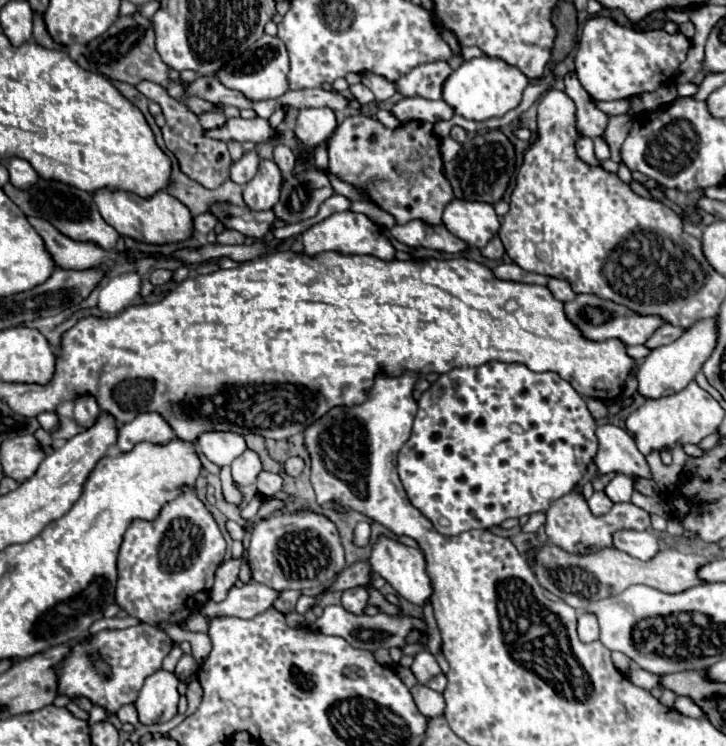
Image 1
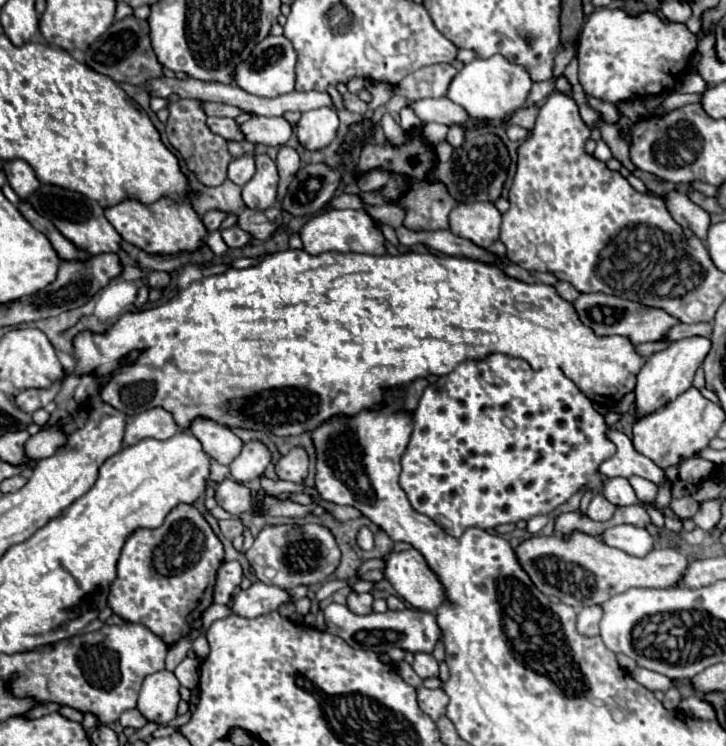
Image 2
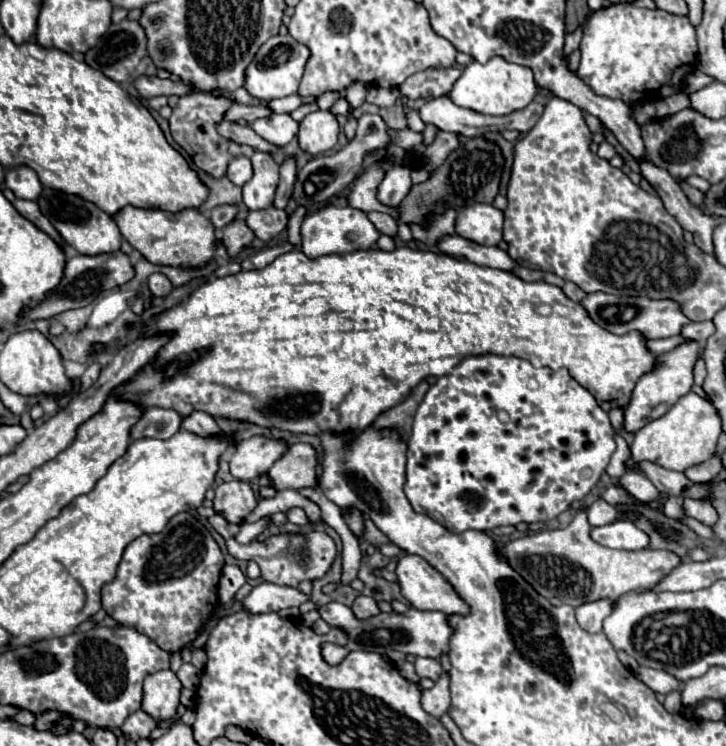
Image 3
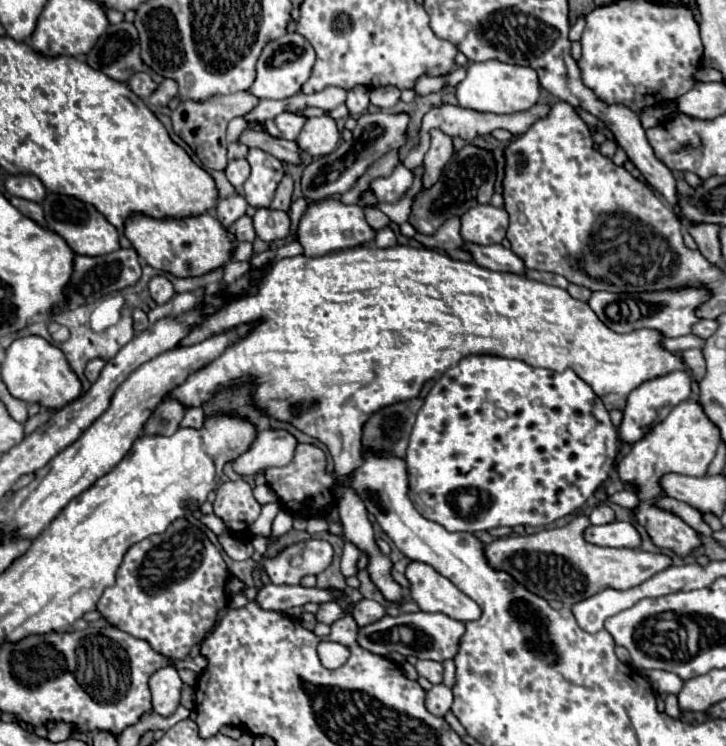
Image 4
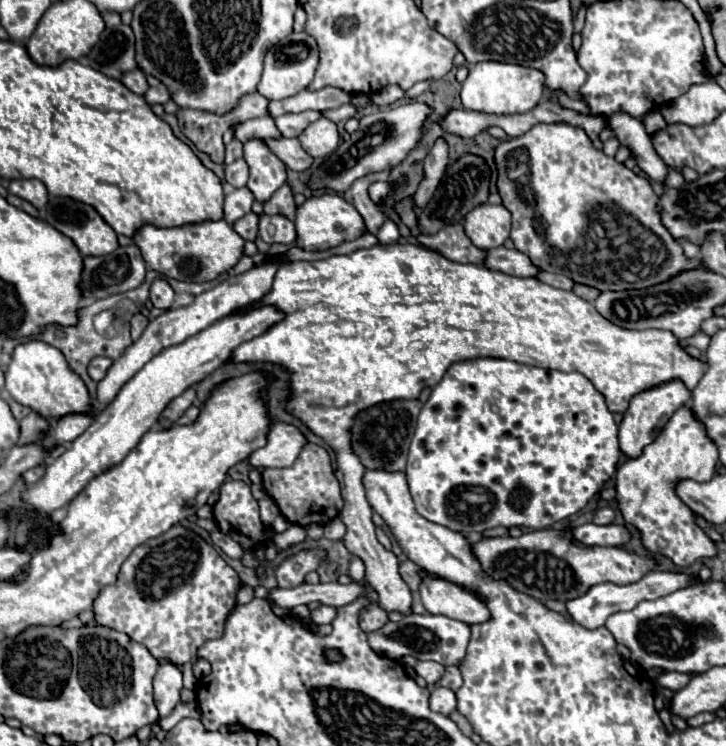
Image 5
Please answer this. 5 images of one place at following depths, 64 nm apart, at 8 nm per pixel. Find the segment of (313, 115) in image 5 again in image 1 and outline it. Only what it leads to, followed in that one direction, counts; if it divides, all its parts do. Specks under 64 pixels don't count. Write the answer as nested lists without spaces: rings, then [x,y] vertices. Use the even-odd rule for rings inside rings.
[[[228,118],[224,126],[204,130],[208,138],[222,140],[222,142],[266,142],[276,134],[274,128],[264,118],[254,118],[254,120],[244,120],[244,118]]]

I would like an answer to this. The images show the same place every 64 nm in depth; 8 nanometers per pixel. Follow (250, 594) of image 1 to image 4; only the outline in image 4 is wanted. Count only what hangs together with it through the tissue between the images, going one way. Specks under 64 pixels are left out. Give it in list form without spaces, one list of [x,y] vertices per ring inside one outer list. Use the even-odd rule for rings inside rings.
[[[266,584],[258,590],[256,594],[256,604],[262,610],[288,610],[294,606],[304,606],[306,602],[330,602],[336,600],[336,596],[342,596],[342,592],[330,592],[330,590],[320,590],[320,588],[304,588],[304,586],[276,586],[276,584]]]

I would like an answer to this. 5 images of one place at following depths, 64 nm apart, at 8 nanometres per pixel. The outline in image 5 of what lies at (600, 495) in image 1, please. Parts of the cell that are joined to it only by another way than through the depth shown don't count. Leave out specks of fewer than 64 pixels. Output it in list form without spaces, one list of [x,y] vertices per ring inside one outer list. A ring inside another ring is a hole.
[[[602,506],[594,514],[594,524],[612,524],[614,522],[614,510],[610,506]]]

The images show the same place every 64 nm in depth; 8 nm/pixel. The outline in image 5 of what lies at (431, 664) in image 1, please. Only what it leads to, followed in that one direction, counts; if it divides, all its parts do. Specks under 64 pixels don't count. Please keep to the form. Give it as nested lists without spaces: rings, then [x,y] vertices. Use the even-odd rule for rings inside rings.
[[[418,662],[414,670],[416,670],[416,674],[422,676],[430,686],[438,684],[438,680],[440,680],[442,674],[444,674],[444,666],[438,664],[438,662]]]

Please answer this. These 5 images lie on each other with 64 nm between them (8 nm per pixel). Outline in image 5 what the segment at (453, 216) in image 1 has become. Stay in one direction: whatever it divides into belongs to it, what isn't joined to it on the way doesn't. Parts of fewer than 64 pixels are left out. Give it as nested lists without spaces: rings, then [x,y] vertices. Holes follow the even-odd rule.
[[[482,204],[464,218],[464,232],[478,248],[502,246],[510,234],[510,212],[500,204]]]

